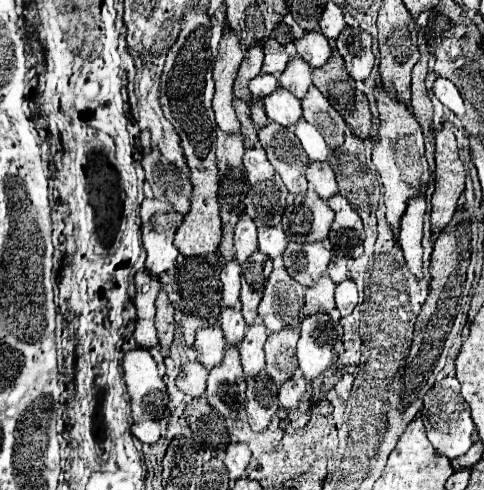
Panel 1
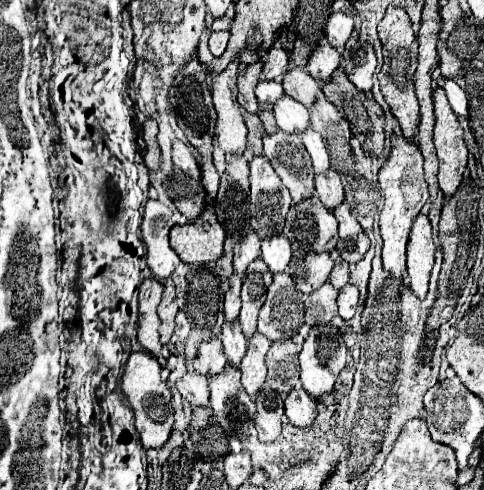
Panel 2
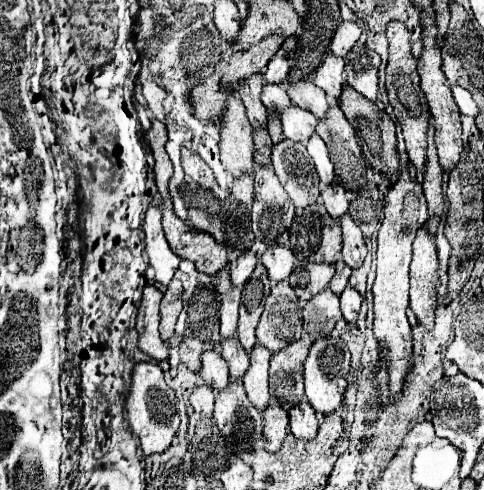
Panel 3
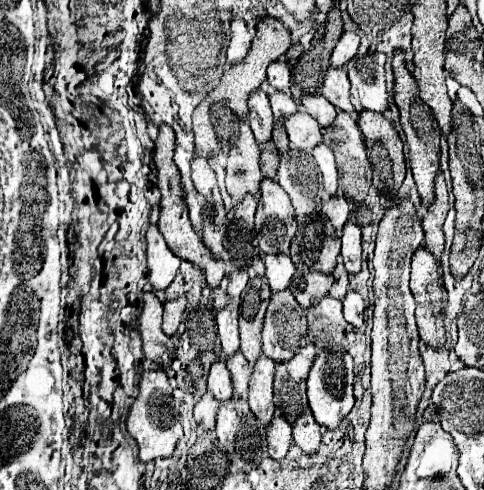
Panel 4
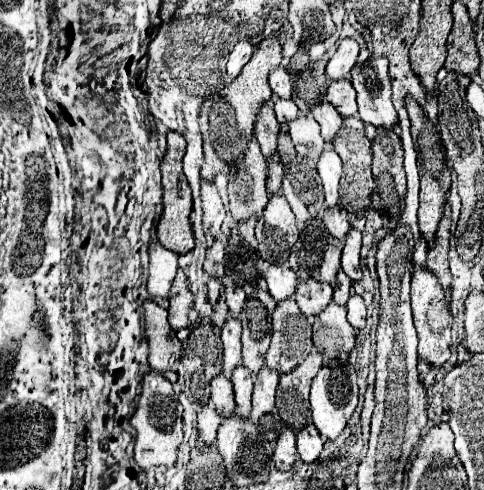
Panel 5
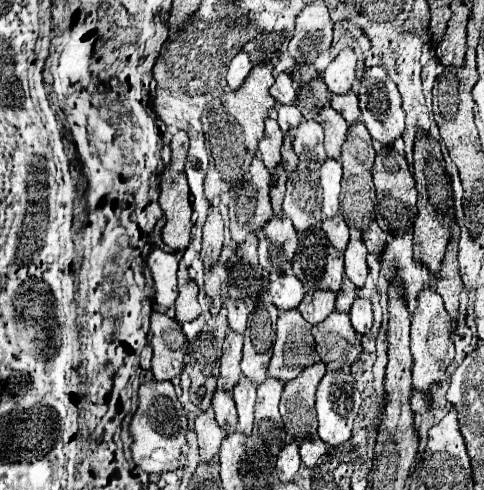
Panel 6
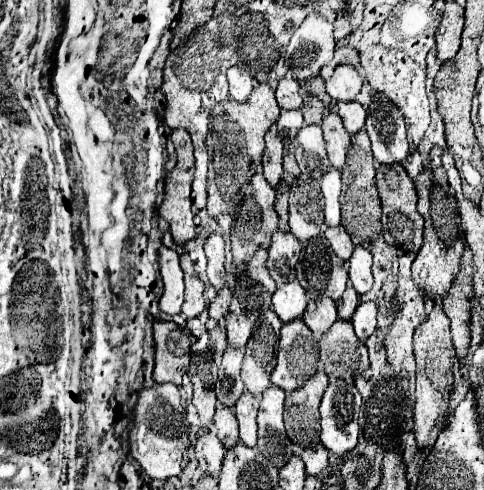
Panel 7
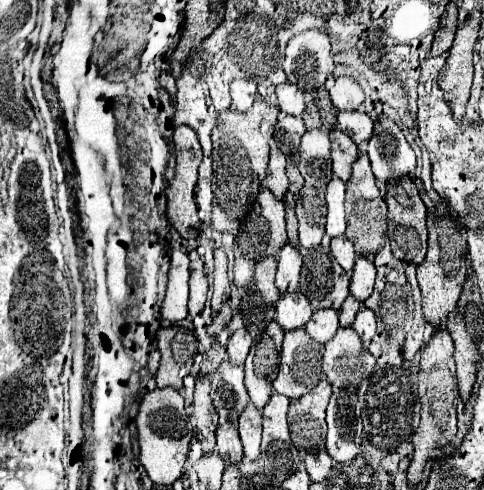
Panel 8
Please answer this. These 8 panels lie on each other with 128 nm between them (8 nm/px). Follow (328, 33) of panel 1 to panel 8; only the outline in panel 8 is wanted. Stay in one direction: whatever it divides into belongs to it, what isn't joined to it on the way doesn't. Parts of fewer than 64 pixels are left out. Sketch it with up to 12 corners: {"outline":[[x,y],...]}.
{"outline":[[342,76],[330,90],[338,110],[352,112],[364,102],[354,80]]}

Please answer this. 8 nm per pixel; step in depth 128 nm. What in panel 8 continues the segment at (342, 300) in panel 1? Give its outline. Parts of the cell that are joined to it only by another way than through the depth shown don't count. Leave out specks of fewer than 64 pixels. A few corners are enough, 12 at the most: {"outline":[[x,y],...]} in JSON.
{"outline":[[362,308],[352,328],[364,346],[376,334],[374,312]]}

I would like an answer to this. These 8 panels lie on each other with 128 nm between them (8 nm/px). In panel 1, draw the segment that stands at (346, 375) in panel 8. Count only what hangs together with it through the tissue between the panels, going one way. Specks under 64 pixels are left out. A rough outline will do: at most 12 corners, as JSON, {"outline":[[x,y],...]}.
{"outline":[[328,276],[306,288],[304,312],[330,314],[334,282]]}

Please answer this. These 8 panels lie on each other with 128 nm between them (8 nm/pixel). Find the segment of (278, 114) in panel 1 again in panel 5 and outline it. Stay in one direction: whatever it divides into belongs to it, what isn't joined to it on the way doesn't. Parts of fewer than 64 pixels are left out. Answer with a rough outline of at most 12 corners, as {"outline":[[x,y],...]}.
{"outline":[[314,117],[292,120],[298,156],[317,163],[325,141]]}

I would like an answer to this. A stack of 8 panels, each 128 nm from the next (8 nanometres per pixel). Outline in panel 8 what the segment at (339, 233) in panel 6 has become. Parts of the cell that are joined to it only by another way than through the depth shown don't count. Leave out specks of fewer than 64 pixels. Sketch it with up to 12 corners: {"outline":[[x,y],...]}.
{"outline":[[346,236],[330,242],[338,264],[352,274],[356,260],[352,242]]}

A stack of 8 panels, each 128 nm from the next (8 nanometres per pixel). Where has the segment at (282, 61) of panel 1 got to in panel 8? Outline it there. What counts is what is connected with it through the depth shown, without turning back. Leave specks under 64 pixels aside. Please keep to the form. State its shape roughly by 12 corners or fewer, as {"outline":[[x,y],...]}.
{"outline":[[288,82],[276,88],[282,114],[300,116],[304,96]]}

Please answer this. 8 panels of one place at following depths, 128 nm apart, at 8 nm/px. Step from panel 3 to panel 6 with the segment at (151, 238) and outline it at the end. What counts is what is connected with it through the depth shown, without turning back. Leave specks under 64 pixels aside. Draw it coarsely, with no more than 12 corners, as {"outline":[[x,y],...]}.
{"outline":[[154,248],[148,256],[154,302],[174,308],[178,258]]}

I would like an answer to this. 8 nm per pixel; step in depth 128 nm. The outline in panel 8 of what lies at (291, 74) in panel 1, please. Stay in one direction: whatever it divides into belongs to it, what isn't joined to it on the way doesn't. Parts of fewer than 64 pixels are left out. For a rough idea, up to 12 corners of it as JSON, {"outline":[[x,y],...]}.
{"outline":[[330,132],[334,174],[342,182],[352,178],[360,154],[356,144],[340,132]]}

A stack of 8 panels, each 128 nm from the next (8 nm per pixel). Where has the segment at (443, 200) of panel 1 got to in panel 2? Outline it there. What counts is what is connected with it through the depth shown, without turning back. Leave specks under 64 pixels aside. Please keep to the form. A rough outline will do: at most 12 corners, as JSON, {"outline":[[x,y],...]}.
{"outline":[[446,92],[434,98],[434,144],[446,198],[466,168],[466,142]]}

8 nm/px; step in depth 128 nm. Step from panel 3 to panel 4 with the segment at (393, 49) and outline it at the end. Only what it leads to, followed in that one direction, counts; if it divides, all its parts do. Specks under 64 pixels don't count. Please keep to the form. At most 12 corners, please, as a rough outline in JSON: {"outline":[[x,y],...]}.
{"outline":[[402,52],[394,102],[422,204],[434,202],[442,132],[420,100]]}

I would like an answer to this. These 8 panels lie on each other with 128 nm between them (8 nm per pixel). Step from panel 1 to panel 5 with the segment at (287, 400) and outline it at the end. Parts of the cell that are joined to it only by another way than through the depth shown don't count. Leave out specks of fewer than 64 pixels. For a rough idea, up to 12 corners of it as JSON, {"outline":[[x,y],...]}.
{"outline":[[310,424],[296,436],[306,464],[320,456],[324,440]]}

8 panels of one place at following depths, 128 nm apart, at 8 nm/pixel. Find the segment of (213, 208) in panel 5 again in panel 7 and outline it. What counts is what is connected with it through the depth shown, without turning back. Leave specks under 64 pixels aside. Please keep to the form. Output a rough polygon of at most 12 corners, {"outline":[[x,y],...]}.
{"outline":[[206,240],[208,278],[216,292],[224,280],[224,240]]}

